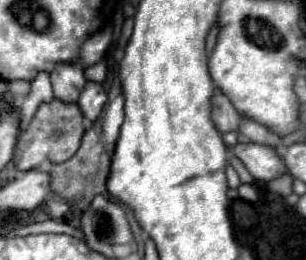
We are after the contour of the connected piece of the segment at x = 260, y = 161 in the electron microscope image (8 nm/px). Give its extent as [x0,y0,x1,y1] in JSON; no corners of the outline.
[234,143,288,183]

